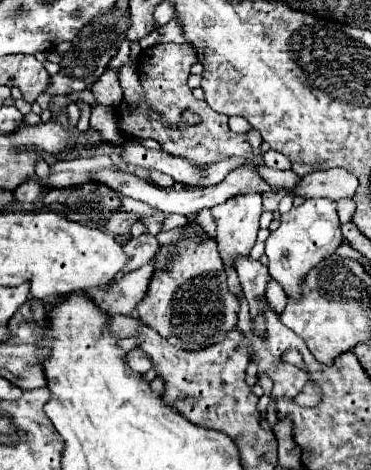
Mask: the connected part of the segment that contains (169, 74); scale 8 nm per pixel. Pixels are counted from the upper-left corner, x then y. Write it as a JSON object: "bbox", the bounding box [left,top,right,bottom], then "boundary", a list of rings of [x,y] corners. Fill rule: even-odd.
{"bbox":[114,44,252,168],"boundary":[[[156,44],[144,50],[138,58],[138,78],[144,90],[144,100],[140,104],[118,104],[114,108],[118,132],[126,138],[152,138],[156,140],[164,152],[172,156],[182,156],[190,164],[204,168],[214,162],[220,162],[230,156],[242,156],[252,160],[252,148],[246,140],[246,134],[236,134],[228,128],[228,116],[214,112],[204,100],[196,100],[192,90],[188,88],[186,80],[190,76],[192,64],[196,64],[196,50],[184,44]],[[184,108],[192,108],[196,114],[202,116],[202,122],[196,126],[186,126],[180,122],[180,112]],[[150,112],[158,112],[160,118],[152,120]]]}

